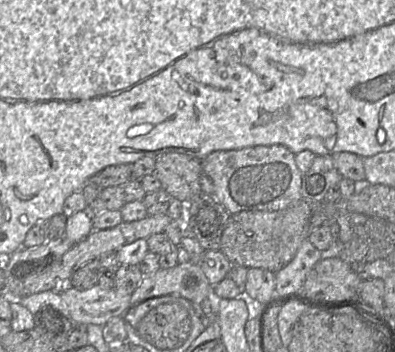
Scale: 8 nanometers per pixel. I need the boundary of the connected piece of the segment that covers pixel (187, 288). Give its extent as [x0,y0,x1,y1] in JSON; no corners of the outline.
[130,264,212,305]

